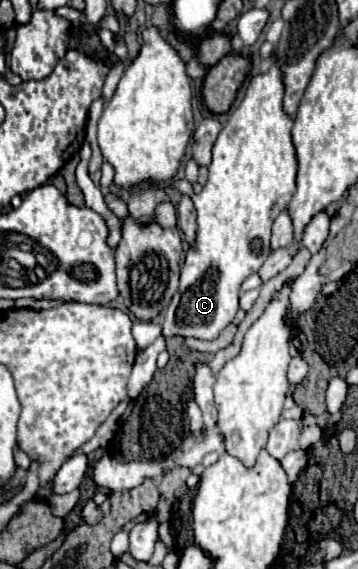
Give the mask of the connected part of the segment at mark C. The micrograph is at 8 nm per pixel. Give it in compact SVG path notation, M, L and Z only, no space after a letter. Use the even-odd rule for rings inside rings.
M274 58L266 74L260 74L250 80L242 104L236 108L228 124L218 134L218 140L212 148L212 164L208 166L210 170L208 182L200 194L192 196L198 212L196 242L190 244L186 252L186 260L182 264L180 274L180 288L174 294L162 322L162 334L166 338L170 338L170 334L188 334L200 340L216 340L218 334L234 320L240 308L238 296L242 282L250 274L258 272L268 254L272 252L270 248L272 224L280 214L280 210L288 206L292 194L296 192L296 172L298 172L296 150L292 146L290 136L292 118L282 110L282 96L284 96L282 74Z

